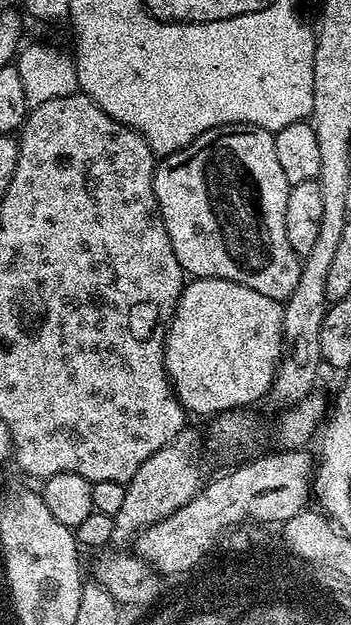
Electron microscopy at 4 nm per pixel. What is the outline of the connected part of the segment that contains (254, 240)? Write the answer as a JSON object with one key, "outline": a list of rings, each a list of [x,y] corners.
{"outline":[[[234,124],[222,128],[212,128],[199,138],[195,138],[186,148],[180,148],[177,152],[172,152],[170,156],[164,157],[154,167],[153,185],[155,186],[155,198],[163,218],[163,226],[167,226],[167,234],[171,238],[171,250],[175,250],[175,258],[179,258],[179,266],[190,277],[206,280],[207,278],[219,278],[220,280],[230,280],[239,282],[243,286],[251,286],[251,290],[259,290],[259,294],[267,294],[267,298],[284,302],[295,290],[295,284],[299,282],[301,274],[302,257],[297,255],[295,250],[291,250],[291,242],[287,242],[287,198],[291,185],[287,182],[287,177],[279,167],[279,158],[275,155],[274,133],[268,132],[266,128],[256,128],[253,124]]]}

